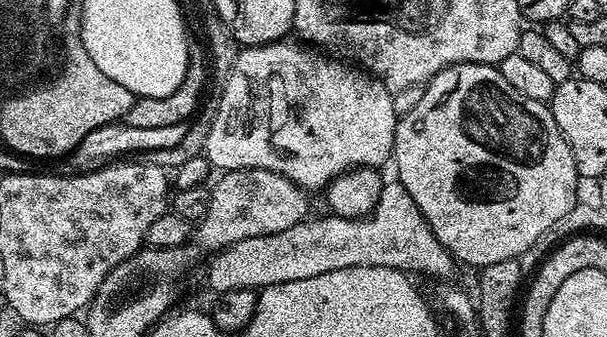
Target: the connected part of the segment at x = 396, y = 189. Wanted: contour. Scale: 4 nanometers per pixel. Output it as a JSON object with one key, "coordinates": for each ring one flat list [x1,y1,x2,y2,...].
{"coordinates":[[386,181,383,193,379,193,379,201,369,215,359,219,339,217,325,213,322,219,306,217,301,222,291,225,291,229,283,229,283,233,271,233,263,237,247,237,230,247,216,252,205,271,205,279,209,287,216,293,247,289,252,291,271,285,279,285,287,281,303,281,307,277,319,277,319,273,331,273,335,269,351,269,352,267,393,267,396,271,414,273,422,271,425,275,434,275,437,281,449,281,455,268,452,253,441,244,439,237,427,225,419,205,411,201,411,193,403,189,396,181]]}

